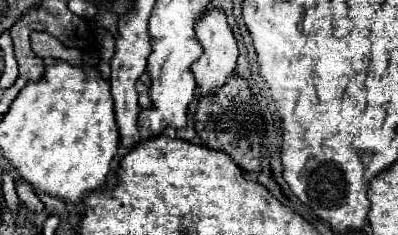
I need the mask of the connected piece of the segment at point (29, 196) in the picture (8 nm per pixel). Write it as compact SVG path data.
M18 178L16 182L16 192L18 197L26 204L31 210L41 211L44 204L40 201L38 196L34 193L31 186L28 185L22 178Z

